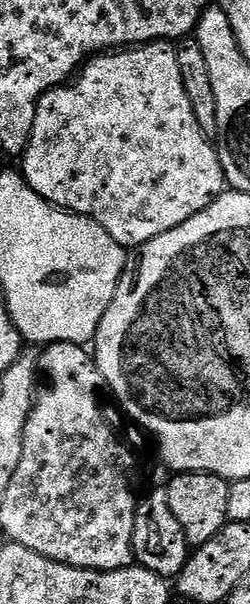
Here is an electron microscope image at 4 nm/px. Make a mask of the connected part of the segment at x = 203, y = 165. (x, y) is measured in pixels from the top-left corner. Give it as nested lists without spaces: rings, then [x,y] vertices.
[[[172,41],[106,51],[86,61],[71,83],[48,89],[37,100],[31,139],[21,163],[26,183],[43,200],[67,213],[90,217],[129,251],[187,223],[227,189],[214,142],[199,127],[191,99],[187,99],[187,87],[179,75],[177,45]]]

